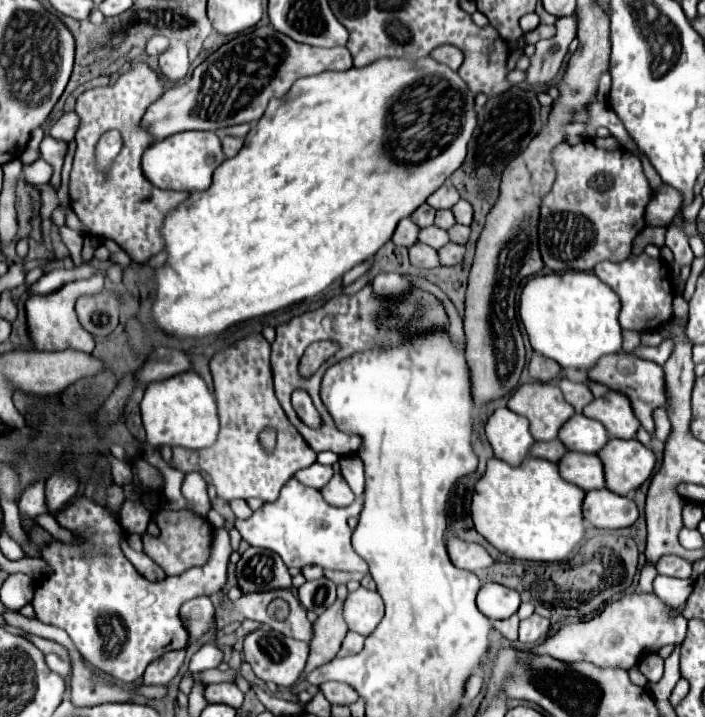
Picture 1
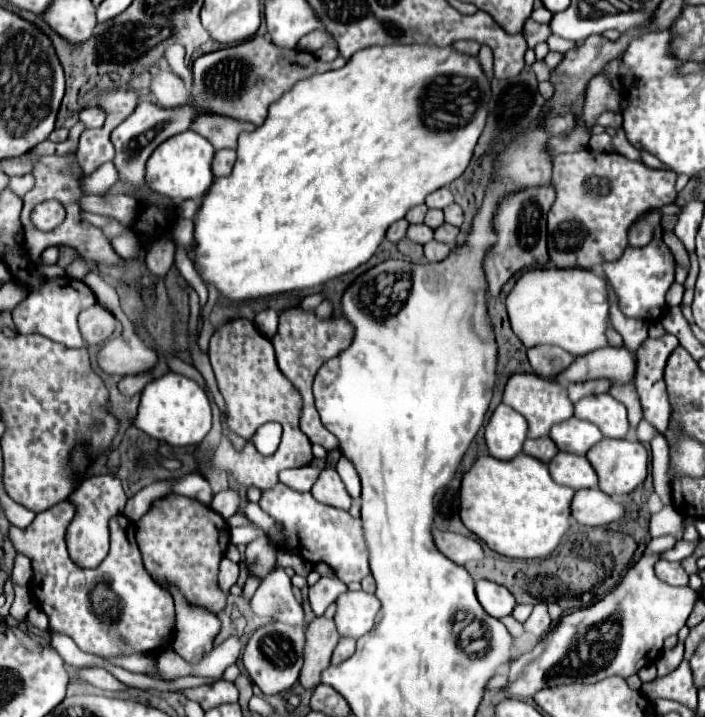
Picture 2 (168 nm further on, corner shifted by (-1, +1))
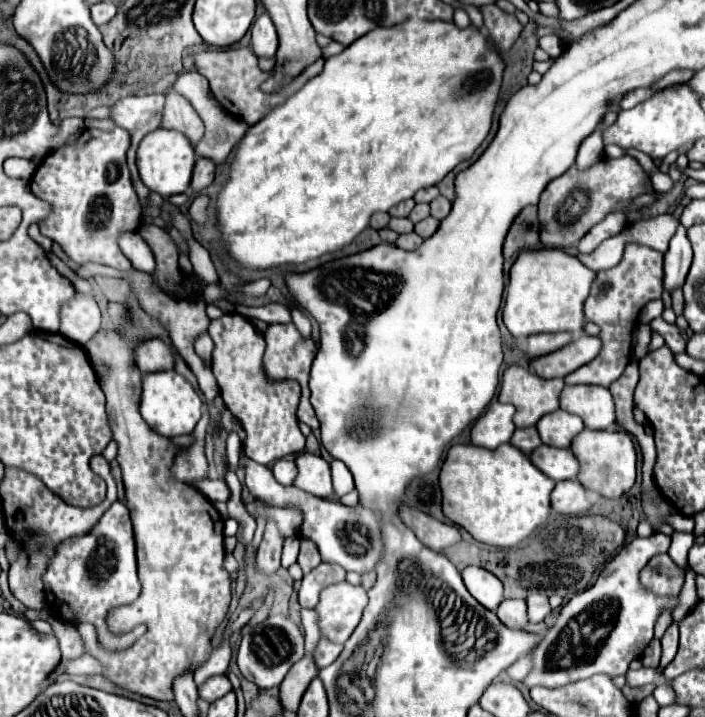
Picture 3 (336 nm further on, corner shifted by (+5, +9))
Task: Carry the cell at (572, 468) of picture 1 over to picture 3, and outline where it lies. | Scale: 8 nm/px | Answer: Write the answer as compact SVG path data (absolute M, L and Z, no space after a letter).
M539 445L529 459L533 465L549 475L555 481L565 481L565 479L575 479L579 471L579 463L571 449L559 449L559 447L549 447L549 445Z

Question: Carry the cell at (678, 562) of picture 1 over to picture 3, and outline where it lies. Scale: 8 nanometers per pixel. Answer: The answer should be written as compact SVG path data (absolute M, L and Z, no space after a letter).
M667 553L663 555L655 555L639 573L639 581L641 585L661 597L675 597L679 595L681 587L683 587L683 579L685 573L683 569L679 569Z

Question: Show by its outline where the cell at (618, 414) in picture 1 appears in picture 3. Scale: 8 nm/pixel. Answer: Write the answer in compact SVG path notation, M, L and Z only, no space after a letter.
M565 385L559 407L579 415L587 429L607 429L615 423L615 405L609 389L597 385Z

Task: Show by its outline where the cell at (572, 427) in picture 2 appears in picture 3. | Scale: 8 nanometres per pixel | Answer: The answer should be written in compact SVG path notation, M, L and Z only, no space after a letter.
M557 409L549 415L545 415L537 423L537 431L541 435L541 441L545 445L553 447L569 447L571 439L583 431L583 421L577 415L571 415L563 409Z

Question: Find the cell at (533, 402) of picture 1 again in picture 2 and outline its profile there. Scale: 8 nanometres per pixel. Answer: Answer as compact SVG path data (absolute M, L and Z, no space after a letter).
M515 373L515 375L511 375L511 379L505 385L503 403L513 407L517 413L521 413L527 419L527 423L529 423L527 437L529 439L545 437L545 435L549 435L553 425L573 417L573 403L567 397L567 387L557 383L557 381L533 375L533 373Z

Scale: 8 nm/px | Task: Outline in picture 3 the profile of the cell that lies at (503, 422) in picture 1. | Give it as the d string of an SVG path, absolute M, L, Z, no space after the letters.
M493 399L487 411L471 427L471 443L485 449L495 449L501 443L507 443L515 431L513 413L513 405L503 405Z

